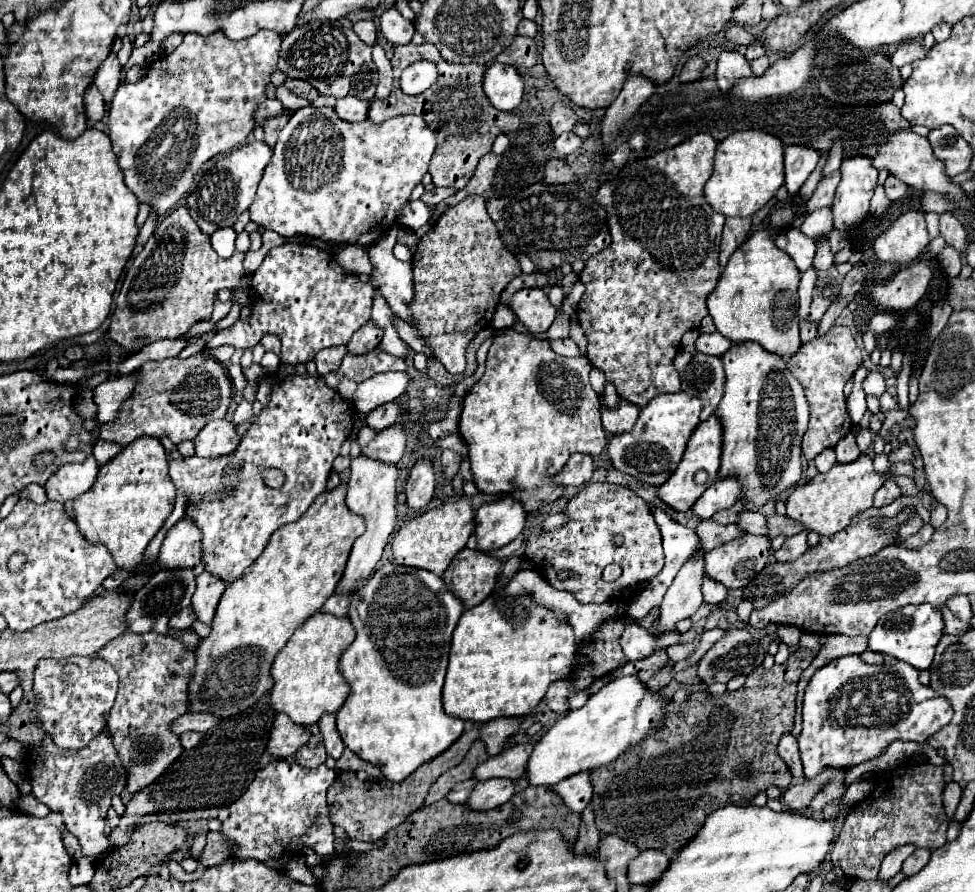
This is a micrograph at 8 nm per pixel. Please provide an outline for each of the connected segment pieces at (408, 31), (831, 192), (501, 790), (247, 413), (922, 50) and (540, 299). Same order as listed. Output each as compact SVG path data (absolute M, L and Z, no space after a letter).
M389 8L381 16L381 32L391 44L409 44L415 34L415 24L403 18L397 8Z
M835 170L831 176L827 176L825 180L819 182L815 194L813 194L811 200L809 200L809 212L833 204L833 196L835 196L835 188L837 188L839 180L841 180L841 172Z
M493 778L493 780L485 780L475 784L471 796L465 800L467 808L475 810L475 812L485 812L485 810L493 810L499 808L499 804L505 804L515 792L515 786L511 780L507 778Z
M241 400L241 402L237 404L235 412L233 412L233 420L235 420L235 424L241 424L241 422L249 420L251 416L253 416L253 410L251 410L251 404L249 404L247 400Z
M911 40L909 44L901 44L901 46L895 50L895 54L891 56L891 64L897 66L897 68L901 68L901 66L905 66L905 64L913 64L915 60L925 58L927 52L929 52L929 50L925 48L923 40Z
M541 288L515 292L515 296L511 298L511 310L517 316L517 320L525 324L527 330L533 334L547 332L557 314L557 308L551 306L545 290Z

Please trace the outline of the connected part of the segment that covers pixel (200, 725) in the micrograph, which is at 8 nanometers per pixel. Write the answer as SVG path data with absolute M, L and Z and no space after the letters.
M183 714L179 716L173 724L171 724L171 730L173 734L181 736L183 732L207 732L211 730L215 724L219 722L217 716L211 716L211 714Z

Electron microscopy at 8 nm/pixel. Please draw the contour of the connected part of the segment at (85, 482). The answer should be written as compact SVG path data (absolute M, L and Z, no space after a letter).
M87 456L87 460L79 464L63 464L45 484L47 498L61 504L75 500L79 494L87 492L93 486L97 472L99 466L95 464L93 456Z

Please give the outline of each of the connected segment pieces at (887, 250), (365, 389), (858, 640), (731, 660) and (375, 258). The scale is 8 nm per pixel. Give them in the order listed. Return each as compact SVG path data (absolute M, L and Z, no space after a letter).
M911 210L901 214L893 226L873 242L873 252L883 262L911 264L925 252L927 244L925 214L921 210Z
M407 372L377 374L358 384L353 398L354 407L361 414L369 414L373 408L381 404L395 402L405 392L407 382Z
M831 634L825 636L827 640L827 648L821 648L817 658L811 662L811 666L803 672L797 684L795 722L791 734L797 737L802 730L802 707L805 688L811 680L811 676L819 670L819 666L825 666L829 660L841 658L845 654L861 654L863 650L867 650L867 636L845 636L845 634Z
M727 630L701 658L697 676L705 684L729 682L733 676L751 674L765 654L767 642L759 642L749 630Z
M391 228L387 236L379 238L371 246L371 264L375 272L371 274L371 284L387 298L387 304L407 324L413 326L409 304L413 302L413 266L411 262L399 262L393 256L393 246L397 242L397 232Z

